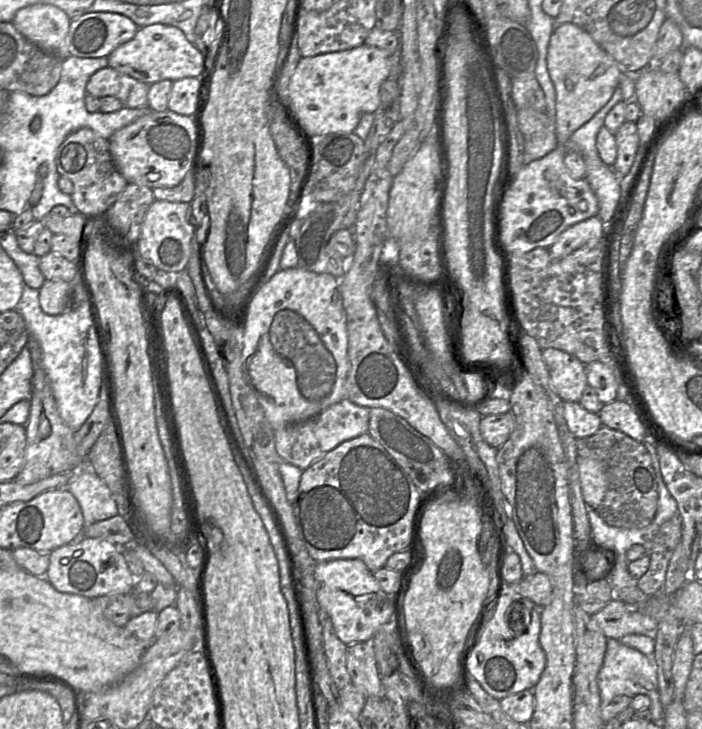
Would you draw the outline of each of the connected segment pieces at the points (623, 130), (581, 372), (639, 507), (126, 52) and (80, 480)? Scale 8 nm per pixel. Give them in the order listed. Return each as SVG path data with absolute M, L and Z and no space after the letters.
M625 121L614 135L617 145L617 158L612 168L620 177L623 177L629 172L639 149L637 124Z
M555 348L542 350L554 392L565 402L579 402L588 385L585 364L577 357Z
M602 426L595 434L577 439L580 457L596 459L604 466L608 486L600 506L595 509L602 520L611 527L641 529L647 527L657 512L657 480L649 452L642 443L628 435Z
M166 24L140 27L135 36L117 47L108 56L108 66L149 85L162 81L176 81L186 77L199 77L204 52L190 43L183 31Z
M86 468L81 472L68 473L70 482L66 489L78 501L85 526L118 515L117 505L109 488L92 469Z

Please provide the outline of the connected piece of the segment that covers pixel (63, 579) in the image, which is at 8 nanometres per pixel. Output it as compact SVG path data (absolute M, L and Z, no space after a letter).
M84 538L77 544L67 544L52 551L45 578L62 593L92 599L109 594L131 593L136 584L120 546L98 538Z

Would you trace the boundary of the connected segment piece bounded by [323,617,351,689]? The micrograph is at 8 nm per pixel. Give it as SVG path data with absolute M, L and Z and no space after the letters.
M330 618L324 620L323 639L328 668L338 689L351 684L347 669L348 646L339 639Z

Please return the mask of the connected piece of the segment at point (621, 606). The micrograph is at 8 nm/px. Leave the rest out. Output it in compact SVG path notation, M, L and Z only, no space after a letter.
M618 599L611 600L602 610L591 615L607 639L619 640L628 634L655 638L657 621L633 610Z

